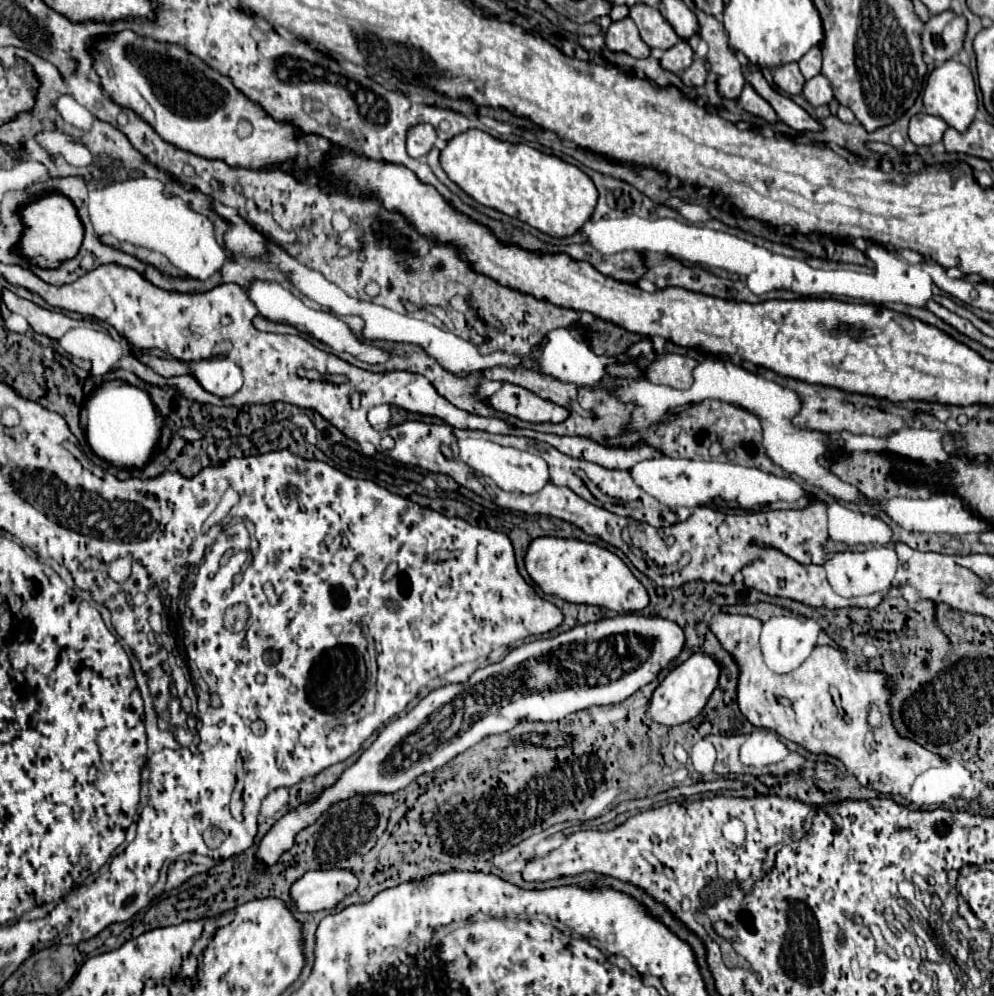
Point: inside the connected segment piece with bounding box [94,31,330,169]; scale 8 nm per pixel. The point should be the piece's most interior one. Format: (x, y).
(190, 105)

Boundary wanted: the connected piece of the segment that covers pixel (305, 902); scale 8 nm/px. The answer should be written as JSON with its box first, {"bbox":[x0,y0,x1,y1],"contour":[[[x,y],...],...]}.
{"bbox":[290,869,358,911],"contour":[[[348,869],[308,871],[290,887],[290,897],[298,911],[334,909],[342,899],[358,891],[358,881]]]}

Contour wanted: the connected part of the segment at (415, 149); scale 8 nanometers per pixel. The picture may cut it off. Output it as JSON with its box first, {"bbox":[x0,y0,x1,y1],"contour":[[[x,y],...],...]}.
{"bbox":[408,123,436,159],"contour":[[[422,123],[412,127],[408,133],[408,155],[414,159],[426,157],[428,151],[434,147],[436,139],[436,129],[432,129],[432,125]]]}

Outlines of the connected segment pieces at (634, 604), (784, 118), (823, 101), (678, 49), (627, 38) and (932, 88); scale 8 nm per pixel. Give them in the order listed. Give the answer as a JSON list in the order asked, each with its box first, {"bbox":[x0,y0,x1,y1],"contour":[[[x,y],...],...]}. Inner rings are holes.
[{"bbox":[526,537,650,613],"contour":[[[538,537],[528,547],[526,569],[544,593],[556,595],[570,603],[598,605],[616,613],[642,611],[650,603],[648,591],[632,575],[628,565],[608,549],[594,543],[560,537]]]},{"bbox":[746,67,824,133],"contour":[[[750,67],[750,75],[746,77],[746,81],[756,89],[758,95],[762,95],[762,97],[772,105],[772,109],[778,113],[778,119],[780,119],[782,123],[786,123],[788,127],[792,127],[792,129],[796,129],[796,131],[816,131],[816,133],[824,129],[816,119],[812,119],[812,117],[810,117],[800,105],[796,105],[790,97],[780,95],[776,89],[772,89],[772,87],[766,83],[766,79],[762,77],[760,69]]]},{"bbox":[804,75,834,107],"contour":[[[824,75],[812,77],[812,79],[806,81],[806,85],[804,85],[804,97],[806,97],[814,107],[828,105],[828,103],[834,99],[830,81],[828,81]]]},{"bbox":[660,41,694,75],"contour":[[[678,41],[674,47],[664,51],[660,65],[662,65],[662,69],[678,75],[692,65],[692,57],[694,57],[694,51],[690,49],[690,45],[686,41]]]},{"bbox":[606,17,650,59],"contour":[[[630,17],[622,21],[614,21],[606,31],[606,47],[614,53],[628,53],[636,59],[644,59],[650,55],[650,47],[640,39],[638,27]]]},{"bbox":[924,61,978,133],"contour":[[[946,61],[940,67],[936,67],[926,83],[926,91],[924,91],[924,107],[928,115],[936,115],[942,117],[950,127],[954,127],[956,131],[964,133],[964,129],[968,129],[968,125],[974,121],[976,109],[978,109],[978,95],[976,95],[976,83],[972,77],[970,67],[962,65],[960,61]]]}]

